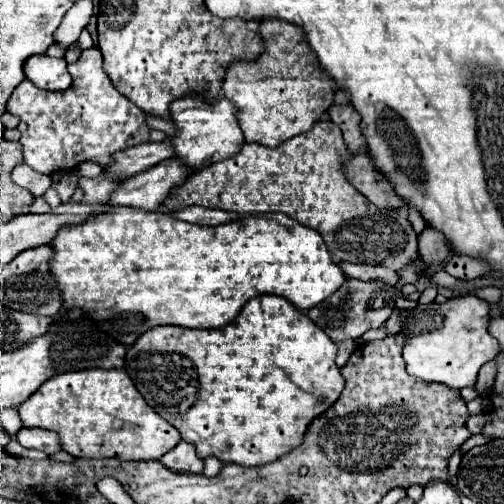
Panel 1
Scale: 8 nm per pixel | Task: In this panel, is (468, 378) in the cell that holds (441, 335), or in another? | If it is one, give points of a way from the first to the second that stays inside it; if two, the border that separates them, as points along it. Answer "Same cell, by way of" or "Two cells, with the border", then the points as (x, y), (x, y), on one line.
Same cell, by way of (455, 363), (458, 374)

